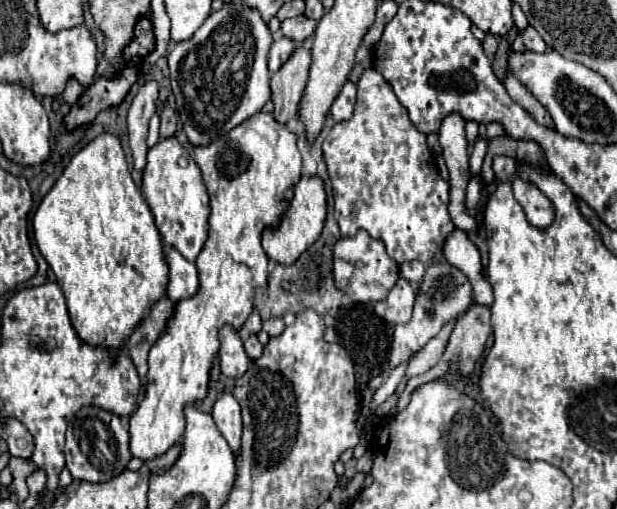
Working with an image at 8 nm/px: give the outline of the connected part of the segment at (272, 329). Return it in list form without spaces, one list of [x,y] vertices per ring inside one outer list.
[[[271,318],[267,322],[263,322],[263,330],[269,334],[269,336],[279,336],[283,330],[285,330],[285,322],[281,318]]]

